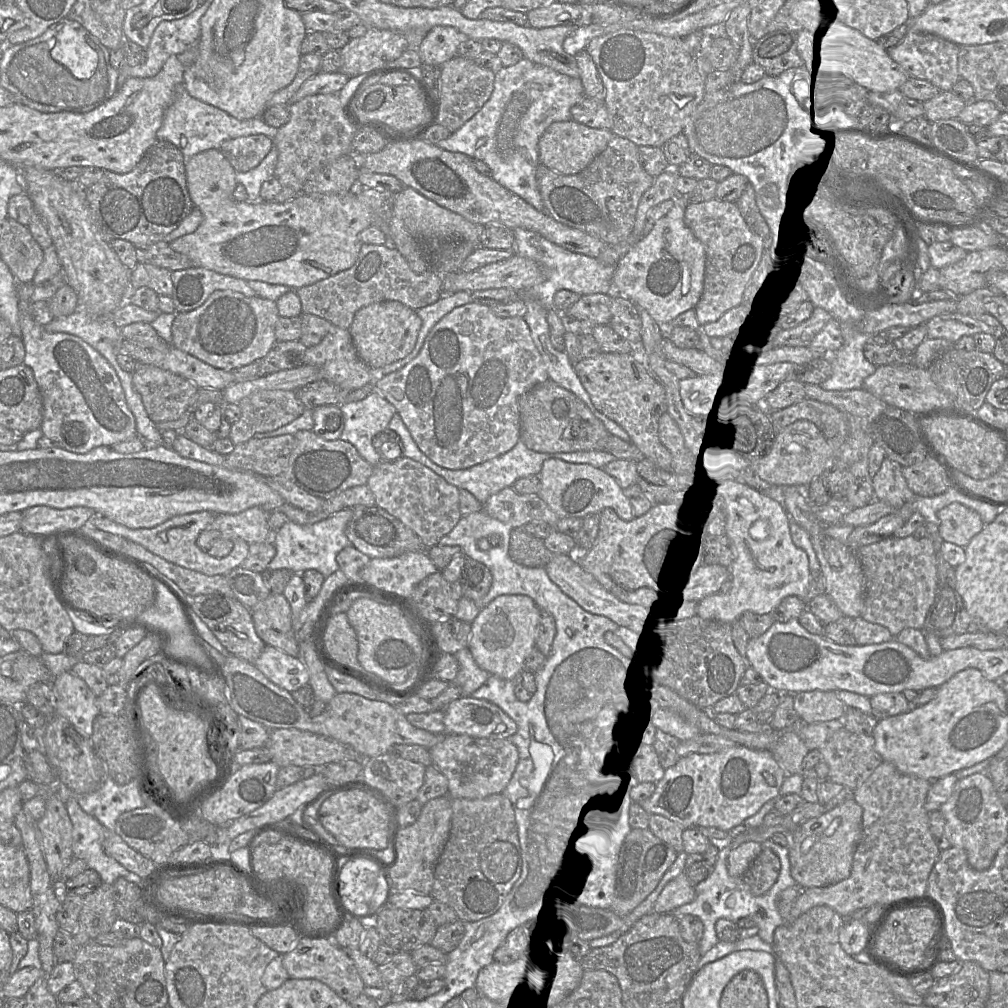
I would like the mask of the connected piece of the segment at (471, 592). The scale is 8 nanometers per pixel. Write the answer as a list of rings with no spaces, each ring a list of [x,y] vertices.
[[[466,557],[459,582],[462,596],[480,602],[491,587],[492,575],[484,564]]]

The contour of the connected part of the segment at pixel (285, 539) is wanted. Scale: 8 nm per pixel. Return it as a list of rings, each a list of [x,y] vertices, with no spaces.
[[[352,508],[340,510],[331,516],[311,525],[300,525],[292,521],[286,522],[279,530],[272,533],[272,543],[276,554],[267,569],[288,569],[295,574],[314,569],[328,577],[339,569],[337,554],[352,545],[345,530],[352,516]]]

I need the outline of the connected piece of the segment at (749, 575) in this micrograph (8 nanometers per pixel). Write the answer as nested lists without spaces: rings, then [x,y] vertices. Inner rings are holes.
[[[728,477],[714,491],[722,499],[725,515],[725,536],[734,547],[734,560],[729,566],[730,590],[723,595],[712,595],[697,605],[697,615],[693,620],[714,621],[733,624],[745,612],[770,614],[788,596],[805,600],[810,585],[810,568],[806,552],[795,546],[790,535],[790,517],[784,506],[761,491],[745,486]]]

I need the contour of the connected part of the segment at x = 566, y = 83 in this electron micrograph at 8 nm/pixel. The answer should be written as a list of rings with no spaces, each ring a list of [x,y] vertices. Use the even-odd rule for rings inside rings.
[[[525,57],[514,65],[501,67],[493,72],[494,87],[489,99],[472,118],[436,145],[444,150],[461,152],[472,159],[481,160],[490,168],[490,176],[494,181],[524,199],[536,210],[545,212],[536,180],[539,165],[538,142],[553,122],[572,120],[571,107],[585,97],[583,85],[579,78],[559,73]]]

